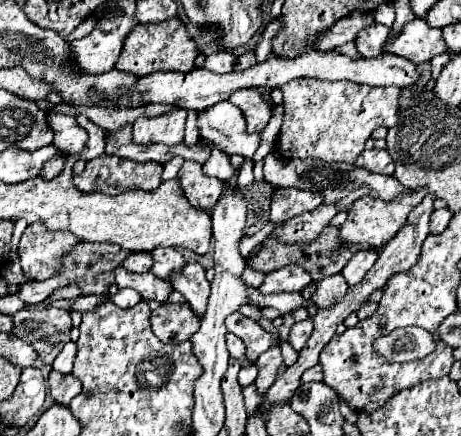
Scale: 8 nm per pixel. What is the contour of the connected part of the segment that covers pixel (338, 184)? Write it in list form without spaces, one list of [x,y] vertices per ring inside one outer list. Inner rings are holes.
[[[270,151],[264,157],[264,177],[268,183],[274,183],[274,187],[298,187],[304,191],[318,191],[324,197],[324,203],[334,203],[338,211],[348,211],[356,199],[366,195],[380,201],[392,201],[402,193],[410,193],[408,187],[404,187],[396,177],[390,175],[378,175],[366,171],[364,167],[354,167],[350,163],[322,163],[318,159],[304,161],[286,159],[282,155],[276,155],[276,151]]]

